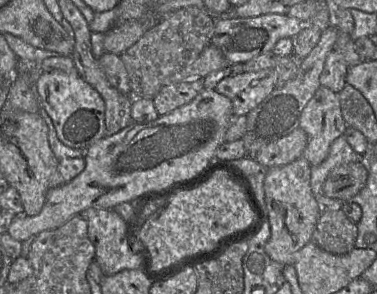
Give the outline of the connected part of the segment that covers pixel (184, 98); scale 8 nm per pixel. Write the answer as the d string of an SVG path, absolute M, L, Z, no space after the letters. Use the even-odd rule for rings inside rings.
M193 78L164 86L153 98L160 116L190 103L204 89L203 78Z

